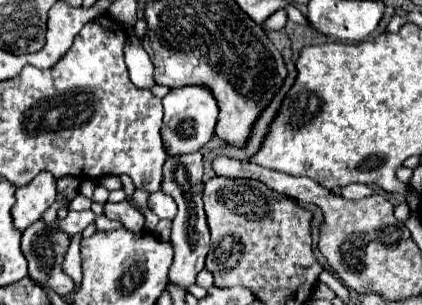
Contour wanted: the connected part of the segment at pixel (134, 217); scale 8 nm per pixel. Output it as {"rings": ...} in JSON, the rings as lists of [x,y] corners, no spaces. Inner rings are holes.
{"rings":[[[121,201],[121,203],[105,203],[105,215],[109,219],[115,219],[115,221],[121,221],[125,229],[129,231],[143,231],[143,215],[127,201]]]}

